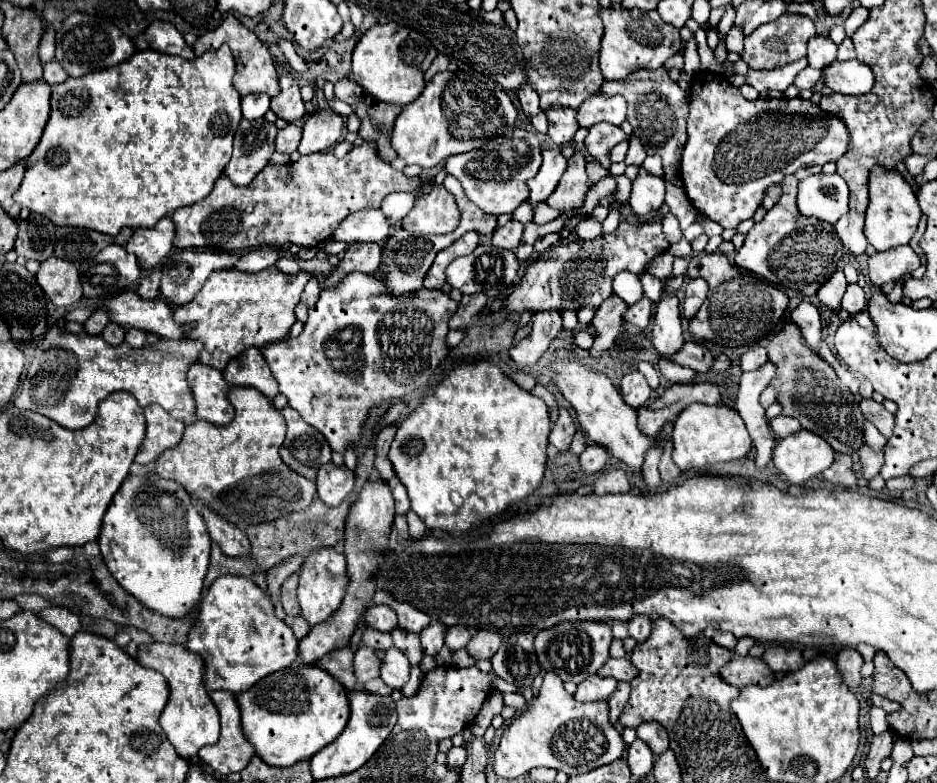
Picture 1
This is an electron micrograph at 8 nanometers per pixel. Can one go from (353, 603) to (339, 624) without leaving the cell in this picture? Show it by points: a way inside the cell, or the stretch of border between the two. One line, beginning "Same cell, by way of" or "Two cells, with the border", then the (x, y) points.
Same cell, by way of (345, 615)

